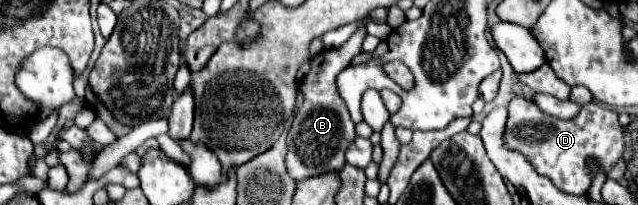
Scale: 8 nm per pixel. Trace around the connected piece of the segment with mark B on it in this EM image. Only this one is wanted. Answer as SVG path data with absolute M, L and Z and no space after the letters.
M362 26L340 48L324 50L318 56L314 56L310 74L300 82L300 92L304 94L304 102L298 108L294 122L288 130L288 156L286 156L288 174L294 180L310 178L314 174L324 174L330 170L340 172L344 166L344 152L348 144L356 138L356 132L354 132L354 122L350 120L350 114L346 110L346 104L342 102L342 98L338 98L338 90L334 82L336 76L350 64L350 60L362 52L364 36L366 36L366 28Z

